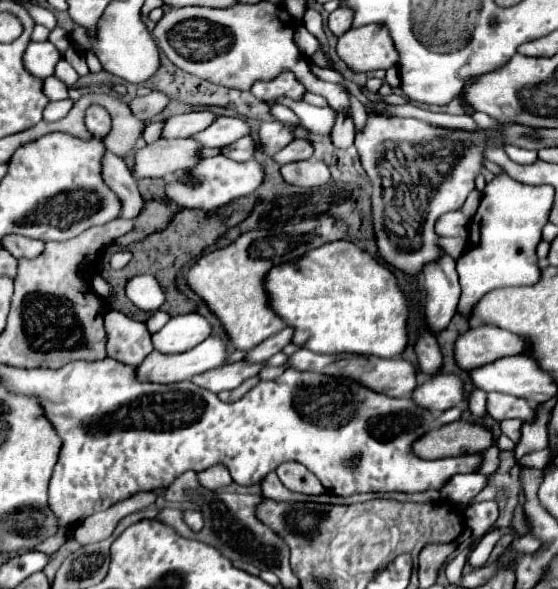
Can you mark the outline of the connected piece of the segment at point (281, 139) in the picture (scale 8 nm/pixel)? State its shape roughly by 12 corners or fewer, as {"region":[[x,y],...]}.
{"region":[[263,122],[261,150],[273,156],[293,140],[293,128]]}

